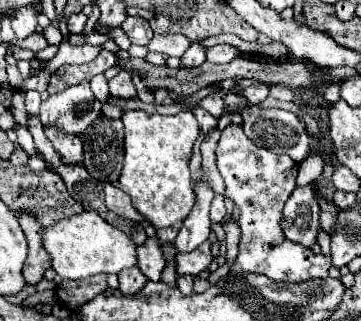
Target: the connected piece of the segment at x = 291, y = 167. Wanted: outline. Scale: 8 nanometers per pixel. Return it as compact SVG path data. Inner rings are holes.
M229 124L221 132L217 146L217 168L225 180L225 198L233 202L241 212L239 228L241 242L235 264L231 266L233 274L265 274L273 282L305 282L311 278L327 278L331 260L323 254L315 256L301 244L293 244L281 232L281 212L295 188L297 180L297 162L285 154L273 154L267 148L255 146L237 124Z

